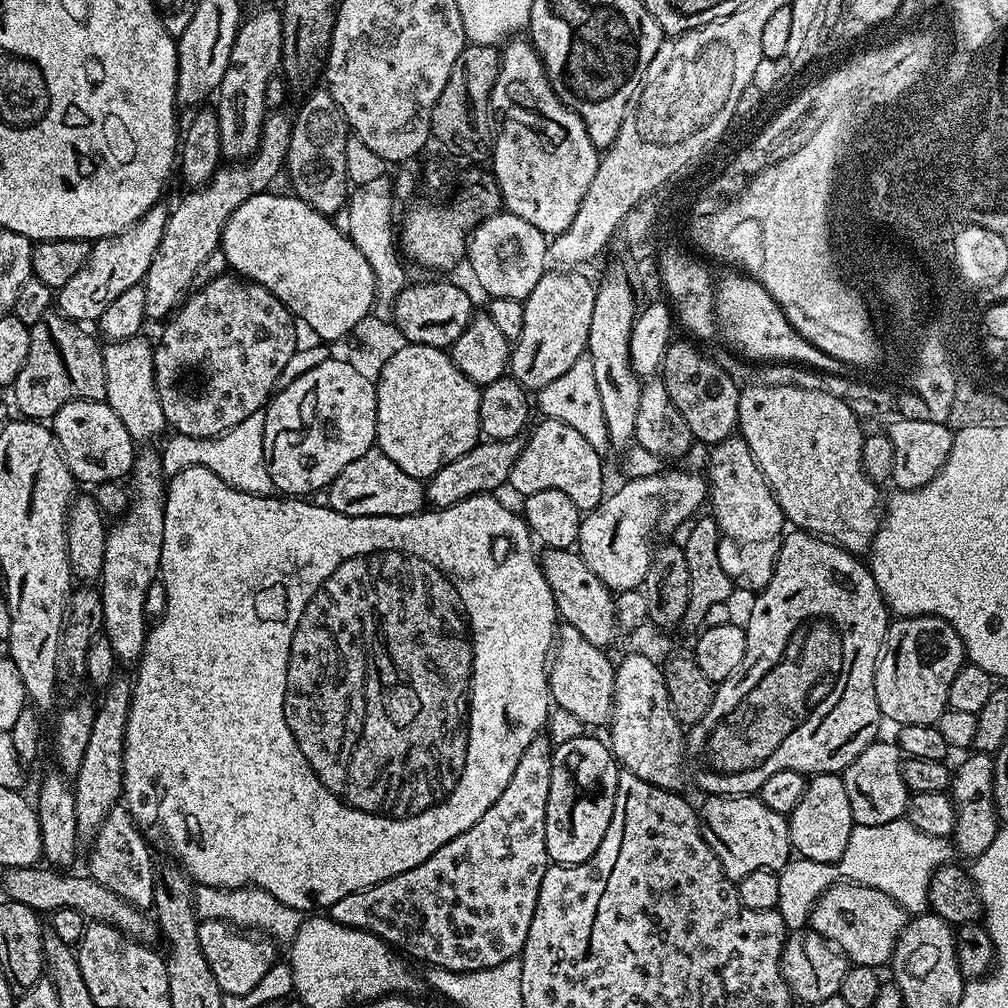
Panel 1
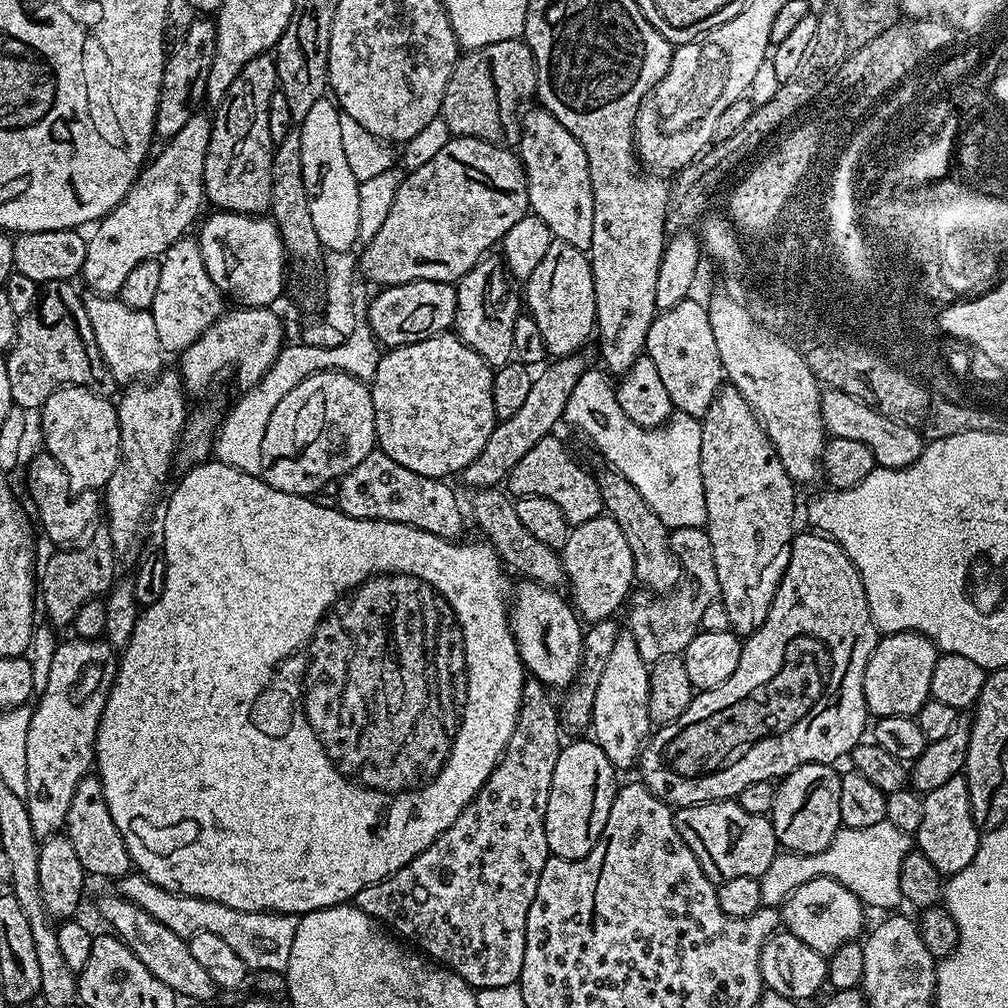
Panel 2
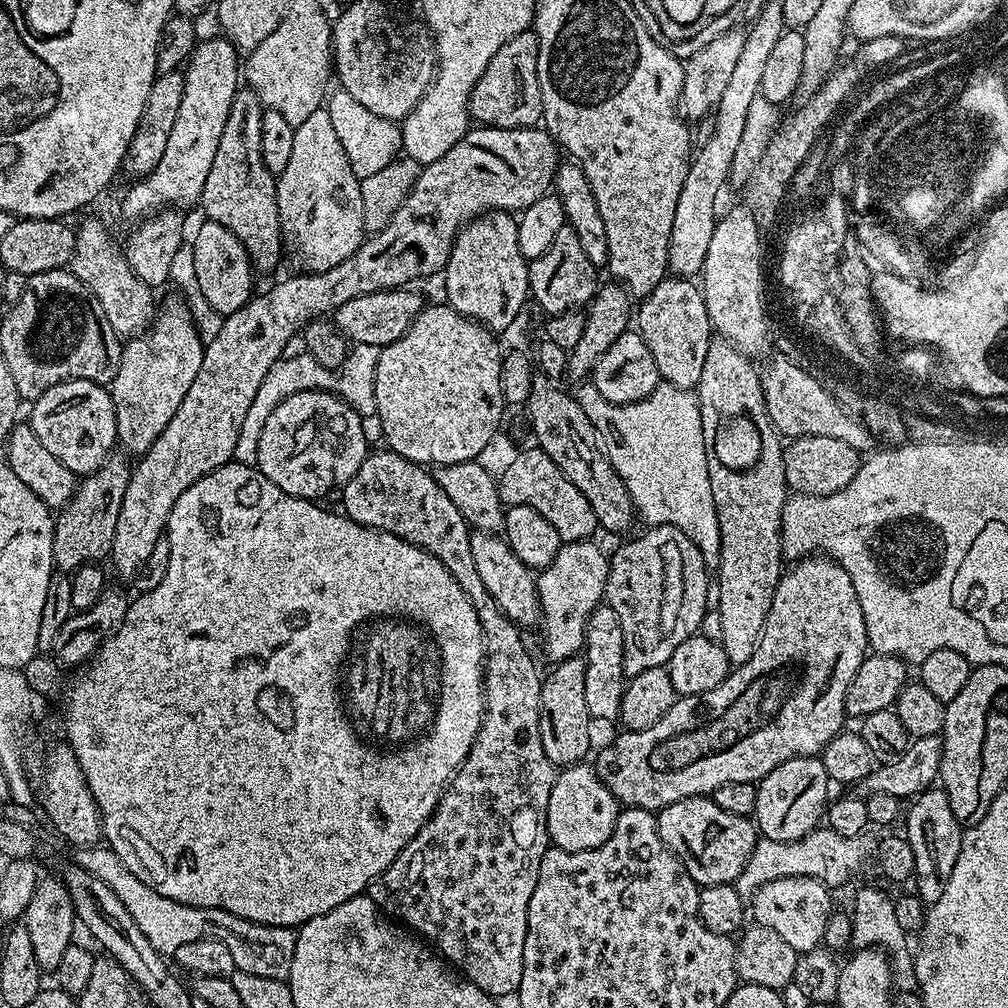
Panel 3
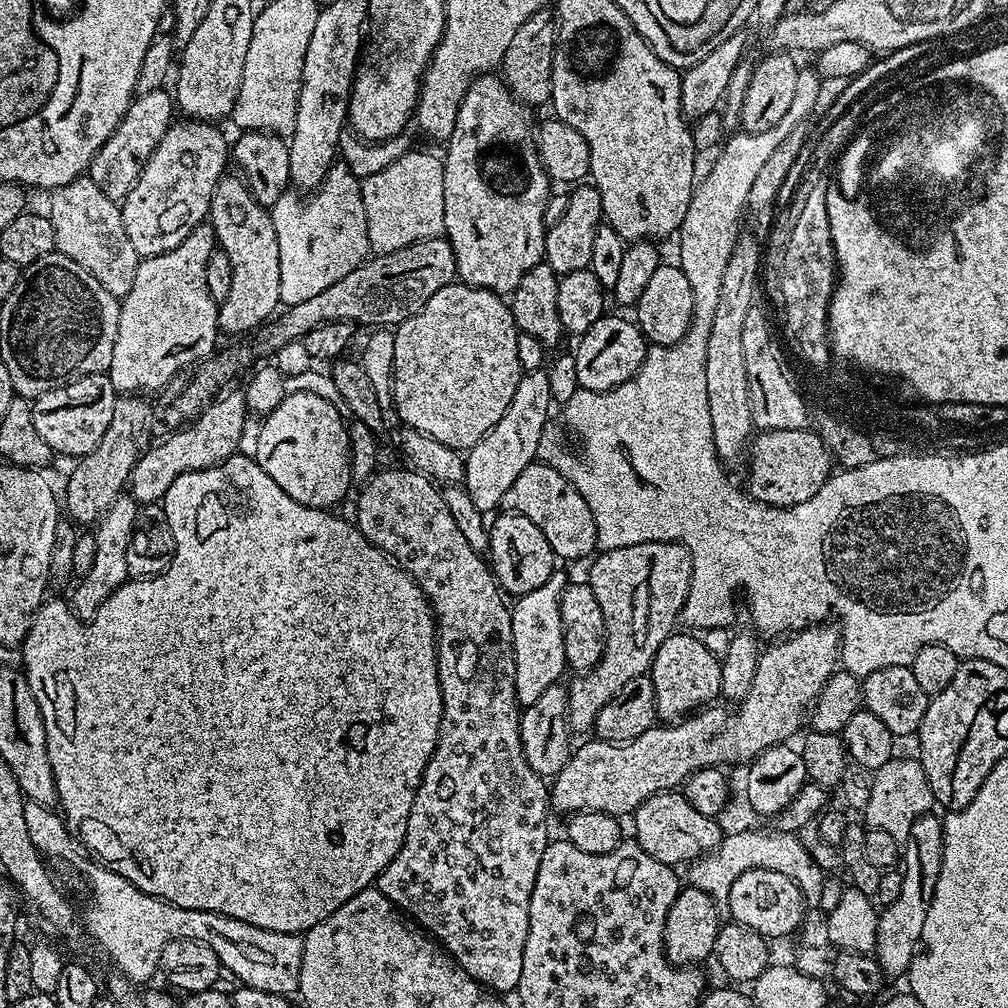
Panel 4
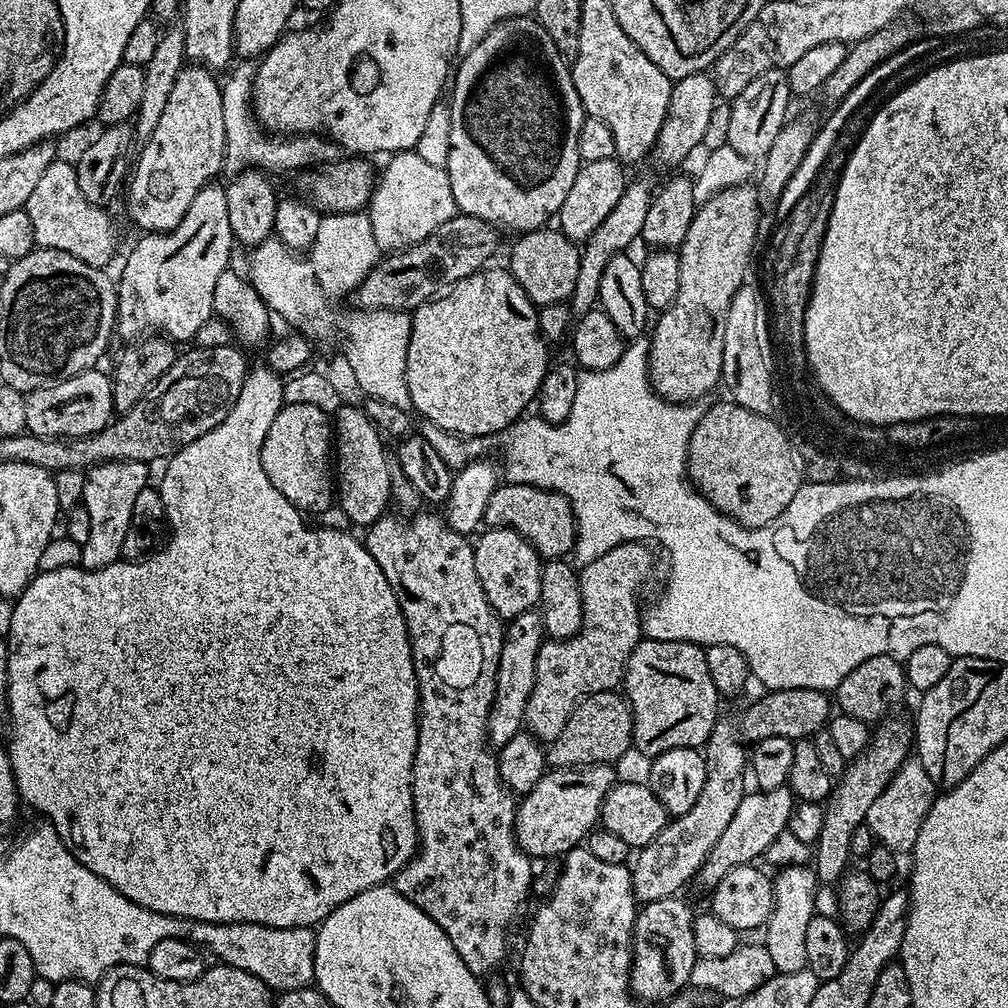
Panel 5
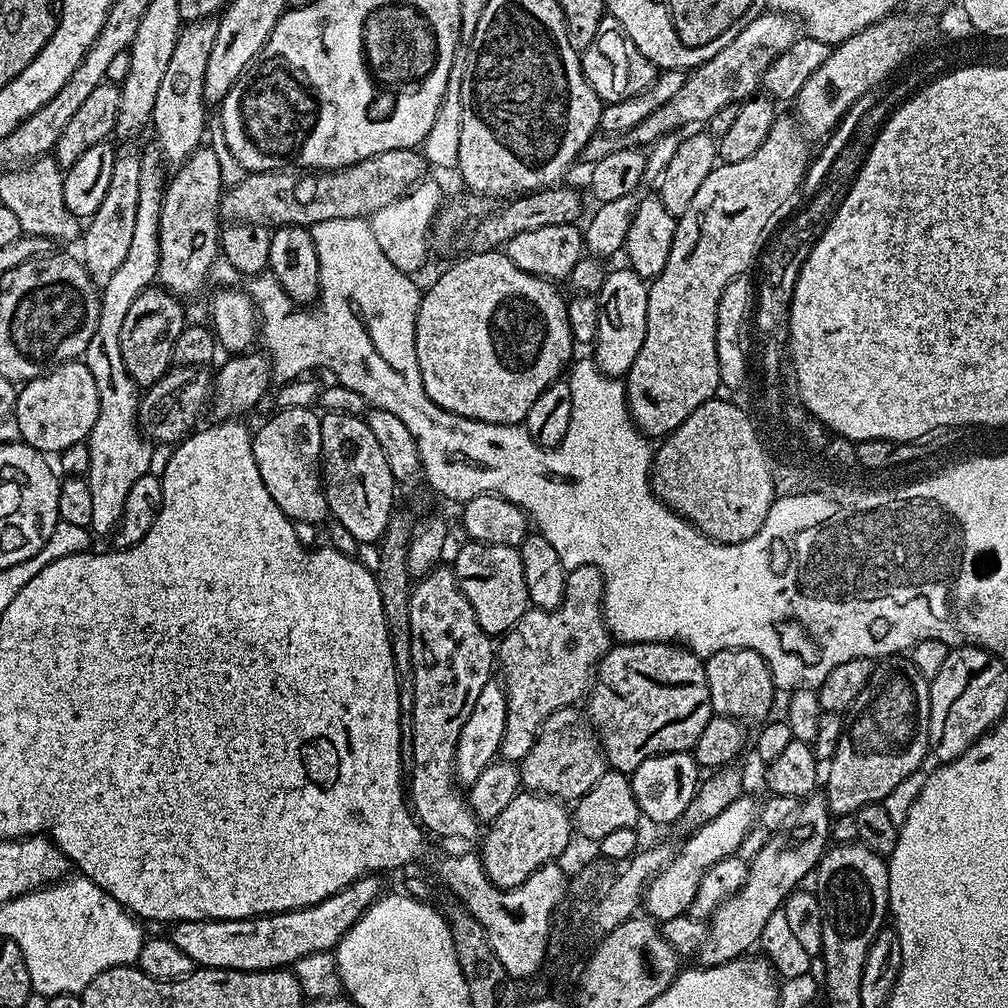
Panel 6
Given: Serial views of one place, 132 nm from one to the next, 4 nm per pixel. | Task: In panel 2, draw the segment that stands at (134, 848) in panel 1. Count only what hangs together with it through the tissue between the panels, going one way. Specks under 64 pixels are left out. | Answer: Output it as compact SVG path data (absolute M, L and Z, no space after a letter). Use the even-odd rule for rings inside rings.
M89 774L78 782L78 790L74 794L74 802L70 802L66 834L70 842L74 842L74 851L78 854L78 862L82 862L85 873L92 876L127 876L133 867L130 854L126 850L126 842L122 834L118 834L118 826L114 826L114 818L110 818L110 806L106 806L106 794L102 794L102 782L99 775Z

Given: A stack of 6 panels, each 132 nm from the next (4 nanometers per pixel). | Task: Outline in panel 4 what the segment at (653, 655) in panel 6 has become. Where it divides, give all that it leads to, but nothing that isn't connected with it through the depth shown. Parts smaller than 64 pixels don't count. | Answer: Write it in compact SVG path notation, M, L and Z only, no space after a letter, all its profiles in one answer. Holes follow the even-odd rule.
M687 631L669 634L666 642L654 654L650 675L656 699L656 715L661 721L676 722L687 717L695 708L708 704L720 696L720 660L706 650L699 635Z

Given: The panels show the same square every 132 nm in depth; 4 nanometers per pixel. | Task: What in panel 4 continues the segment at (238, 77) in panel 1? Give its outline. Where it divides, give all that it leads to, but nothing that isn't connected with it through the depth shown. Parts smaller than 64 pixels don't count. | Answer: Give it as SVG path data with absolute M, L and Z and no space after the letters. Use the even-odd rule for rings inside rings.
M225 174L214 186L207 219L216 235L219 251L230 258L232 267L230 294L226 294L226 298L218 304L218 329L232 336L239 332L251 333L282 304L279 296L278 239L274 232L272 213L255 200L239 175Z

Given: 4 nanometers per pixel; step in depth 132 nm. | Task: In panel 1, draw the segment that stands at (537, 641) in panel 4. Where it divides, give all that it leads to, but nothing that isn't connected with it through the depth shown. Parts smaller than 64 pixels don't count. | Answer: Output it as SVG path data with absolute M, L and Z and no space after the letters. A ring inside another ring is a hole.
M661 470L625 481L617 492L609 491L604 501L581 519L578 541L578 551L586 566L590 566L614 594L643 585L654 551L654 544L648 541L648 524L660 524L664 538L671 537L668 535L680 527L683 529L684 520L691 521L708 500L708 482L701 473L699 476L696 472Z

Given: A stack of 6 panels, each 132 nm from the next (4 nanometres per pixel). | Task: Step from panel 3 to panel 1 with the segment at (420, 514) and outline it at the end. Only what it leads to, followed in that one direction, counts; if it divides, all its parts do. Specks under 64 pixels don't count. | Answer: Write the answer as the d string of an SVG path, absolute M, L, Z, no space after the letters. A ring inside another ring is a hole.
M373 446L370 450L366 450L366 454L362 454L362 458L354 458L354 462L350 462L350 466L346 466L346 470L342 470L332 479L331 484L327 487L329 492L329 508L333 508L338 514L346 514L347 516L414 516L417 512L425 507L425 485L417 476L406 474L406 470L402 470L394 462L390 462L390 458L386 458L386 454ZM544 734L535 736L530 746L526 746L526 754L518 758L518 766L514 766L506 790L502 790L494 806L490 806L470 830L458 834L458 838L450 838L446 846L434 850L434 854L414 866L414 870L406 870L374 886L346 894L346 898L338 898L330 909L332 920L381 936L409 957L429 960L429 965L451 972L484 970L519 957L524 951L526 934L530 934L542 878L550 867L546 850L546 802L550 798L554 744L546 737Z

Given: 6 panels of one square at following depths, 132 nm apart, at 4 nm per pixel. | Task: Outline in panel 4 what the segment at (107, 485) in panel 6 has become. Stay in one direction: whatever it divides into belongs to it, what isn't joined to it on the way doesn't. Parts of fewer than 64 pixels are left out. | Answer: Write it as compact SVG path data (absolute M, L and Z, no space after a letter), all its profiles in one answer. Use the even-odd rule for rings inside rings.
M121 494L119 498L100 515L94 525L96 549L94 550L94 566L79 581L80 585L70 595L70 607L81 620L87 622L97 612L102 604L115 590L129 579L126 566L126 550L130 546L132 531L136 525L138 505L131 495Z

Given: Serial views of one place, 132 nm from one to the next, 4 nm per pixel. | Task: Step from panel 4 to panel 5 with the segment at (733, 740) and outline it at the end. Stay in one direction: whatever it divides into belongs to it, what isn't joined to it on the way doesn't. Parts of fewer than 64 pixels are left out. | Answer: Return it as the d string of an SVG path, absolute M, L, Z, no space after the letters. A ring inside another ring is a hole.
M586 764L578 768L552 768L519 801L516 810L516 840L529 858L563 857L572 848L579 848L588 833L597 827L602 802L617 783L617 769L611 764Z

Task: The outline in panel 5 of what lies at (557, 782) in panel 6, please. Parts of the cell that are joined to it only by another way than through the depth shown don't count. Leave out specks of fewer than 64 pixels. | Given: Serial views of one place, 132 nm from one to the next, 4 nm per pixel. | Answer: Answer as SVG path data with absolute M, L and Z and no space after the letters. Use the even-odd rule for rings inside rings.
M616 690L599 692L585 696L570 714L560 737L551 741L546 748L546 760L552 768L578 768L586 764L615 765L629 751L633 751L632 742L632 707L628 704L628 697Z

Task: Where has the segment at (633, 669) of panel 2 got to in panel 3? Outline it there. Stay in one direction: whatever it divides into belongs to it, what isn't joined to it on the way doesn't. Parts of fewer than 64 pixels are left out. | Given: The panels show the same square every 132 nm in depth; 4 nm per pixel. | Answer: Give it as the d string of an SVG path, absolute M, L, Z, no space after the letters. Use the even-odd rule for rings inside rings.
M601 602L586 622L586 634L582 659L586 666L586 710L593 721L613 720L620 715L622 694L626 677L624 674L624 635L618 614L607 602Z

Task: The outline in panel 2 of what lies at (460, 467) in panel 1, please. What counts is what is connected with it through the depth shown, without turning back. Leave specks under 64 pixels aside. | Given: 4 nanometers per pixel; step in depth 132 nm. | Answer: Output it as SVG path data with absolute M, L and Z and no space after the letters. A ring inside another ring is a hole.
M584 354L561 356L545 363L533 375L532 385L524 405L515 414L510 414L510 418L497 423L490 438L486 438L486 446L482 446L482 454L478 454L478 458L474 458L474 462L470 462L470 466L466 466L460 473L460 478L464 480L465 484L472 486L474 490L501 485L507 479L512 468L518 466L518 462L522 462L522 457L531 448L538 446L538 442L542 442L542 438L553 435L555 428L552 427L564 420L564 411L566 410L566 401L570 399L570 390L574 390L578 378L589 366L590 360L587 360Z

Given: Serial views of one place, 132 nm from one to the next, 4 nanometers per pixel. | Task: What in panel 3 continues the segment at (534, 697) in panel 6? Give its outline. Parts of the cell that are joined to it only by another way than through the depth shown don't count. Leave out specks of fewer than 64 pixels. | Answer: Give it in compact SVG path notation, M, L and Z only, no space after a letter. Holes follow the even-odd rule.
M657 524L644 531L648 532L634 537L633 540L626 541L616 553L614 551L611 553L608 561L608 577L604 583L604 600L614 610L614 614L618 614L618 618L622 622L622 634L624 635L624 674L628 678L642 674L642 670L665 667L668 659L674 654L674 650L678 650L678 646L682 646L682 642L686 642L686 638L690 638L699 633L702 618L710 608L710 600L708 604L708 572L710 572L710 566L704 561L704 556L698 550L698 546L694 546L694 542L689 536L682 534L682 530L678 530L669 524ZM671 616L672 640L668 640L668 619Z

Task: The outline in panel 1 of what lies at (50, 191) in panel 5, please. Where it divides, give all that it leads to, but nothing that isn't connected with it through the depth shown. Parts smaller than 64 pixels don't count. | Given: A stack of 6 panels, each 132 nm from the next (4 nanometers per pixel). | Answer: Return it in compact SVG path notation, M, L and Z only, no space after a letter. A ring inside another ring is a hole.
M132 336L128 340L113 340L103 345L106 394L104 400L122 418L122 426L137 445L148 446L155 436L163 437L168 423L162 414L162 402L158 402L158 390L154 378L154 348L144 338Z

